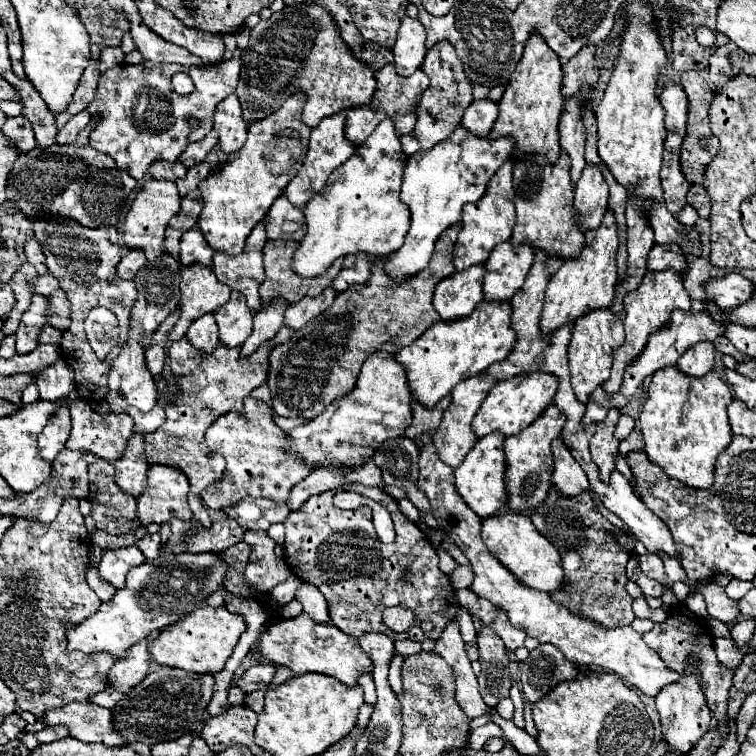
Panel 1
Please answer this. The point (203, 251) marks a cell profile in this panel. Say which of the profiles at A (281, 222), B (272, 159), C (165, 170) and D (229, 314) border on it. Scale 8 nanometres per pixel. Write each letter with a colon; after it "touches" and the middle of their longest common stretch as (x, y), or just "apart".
A: apart
B: touches (204, 239)
C: apart
D: apart

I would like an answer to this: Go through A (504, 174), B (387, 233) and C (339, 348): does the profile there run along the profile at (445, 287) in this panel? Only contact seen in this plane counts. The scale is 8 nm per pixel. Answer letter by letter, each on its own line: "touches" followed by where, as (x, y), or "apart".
A: touches (470, 267)
B: apart
C: touches (433, 294)

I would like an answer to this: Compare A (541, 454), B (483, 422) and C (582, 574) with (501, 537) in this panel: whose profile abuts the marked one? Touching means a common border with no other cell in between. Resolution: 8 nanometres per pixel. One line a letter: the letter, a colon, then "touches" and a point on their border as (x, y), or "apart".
A: touches (517, 512)
B: apart
C: touches (556, 548)

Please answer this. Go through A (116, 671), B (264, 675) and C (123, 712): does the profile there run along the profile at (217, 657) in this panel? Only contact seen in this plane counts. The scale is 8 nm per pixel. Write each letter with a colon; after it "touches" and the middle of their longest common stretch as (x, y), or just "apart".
A: touches (148, 650)
B: apart
C: touches (184, 670)

